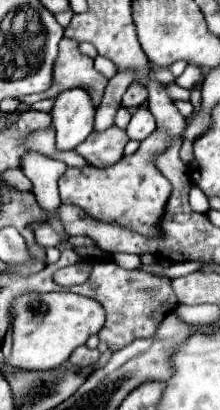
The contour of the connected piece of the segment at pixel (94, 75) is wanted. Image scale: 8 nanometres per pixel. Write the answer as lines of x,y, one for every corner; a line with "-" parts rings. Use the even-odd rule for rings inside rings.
62,39
60,53
56,57
54,71
52,71
52,87
46,93
40,93
36,97
38,99
56,97
58,93
62,93
66,89
82,87
92,95
92,101
98,105
106,83
108,83
108,79
94,69
94,61
80,55
78,43
72,39

